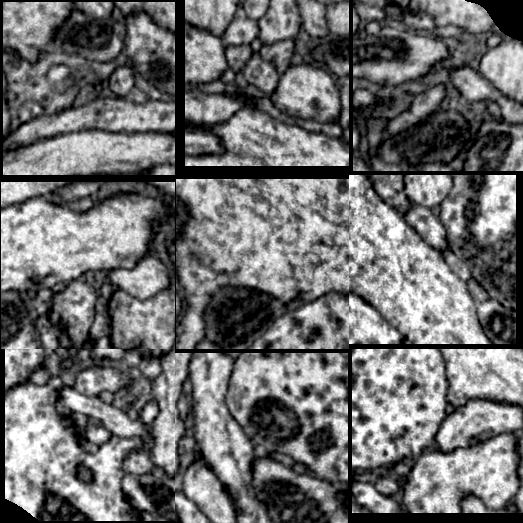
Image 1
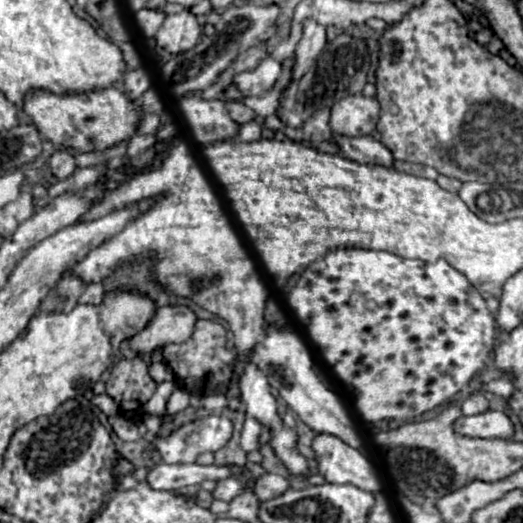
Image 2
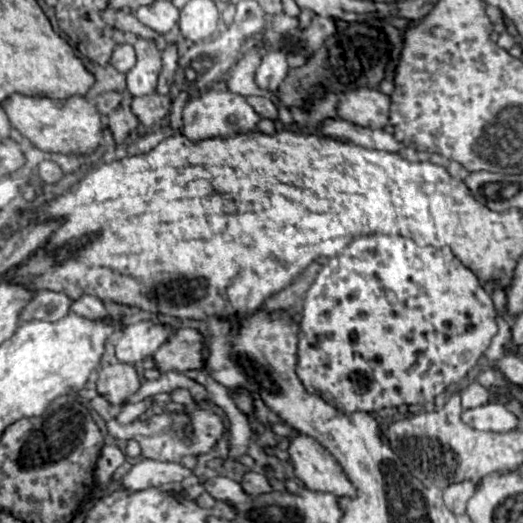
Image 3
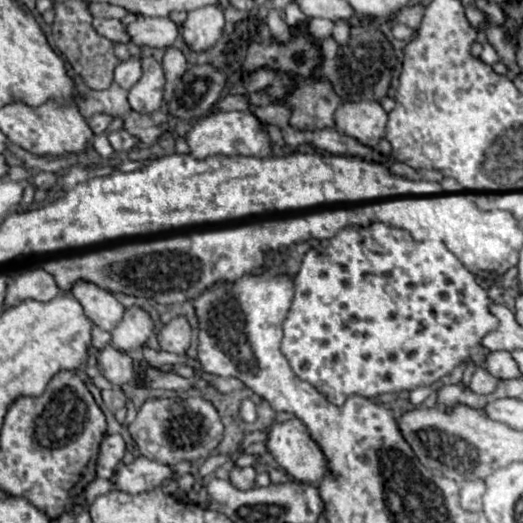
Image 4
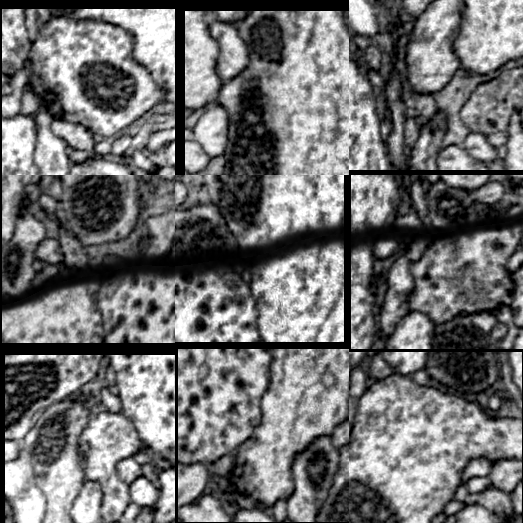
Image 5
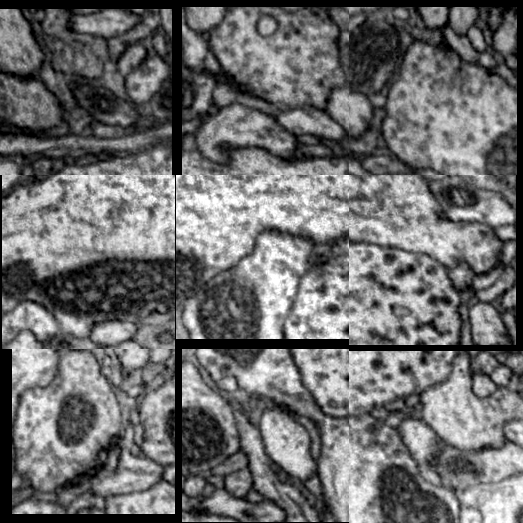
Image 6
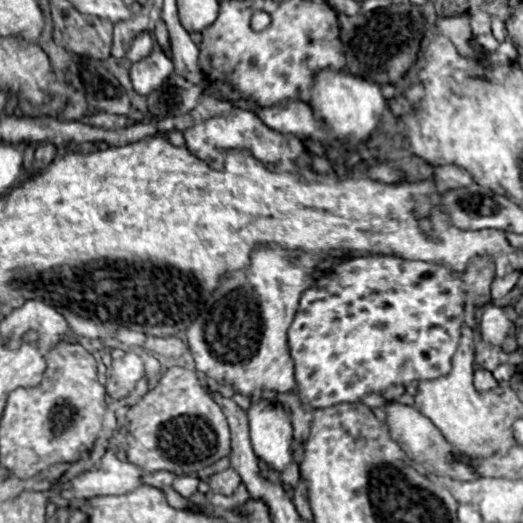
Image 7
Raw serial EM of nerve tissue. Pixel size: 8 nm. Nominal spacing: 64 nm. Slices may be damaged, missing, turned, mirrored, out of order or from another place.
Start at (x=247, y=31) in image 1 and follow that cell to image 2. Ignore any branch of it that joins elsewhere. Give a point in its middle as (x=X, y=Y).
(x=139, y=82)

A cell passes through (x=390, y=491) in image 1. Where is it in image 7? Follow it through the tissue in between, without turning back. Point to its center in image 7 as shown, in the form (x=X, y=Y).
(x=484, y=379)

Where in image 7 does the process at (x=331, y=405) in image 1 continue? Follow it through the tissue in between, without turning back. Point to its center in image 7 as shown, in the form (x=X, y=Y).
(x=376, y=318)

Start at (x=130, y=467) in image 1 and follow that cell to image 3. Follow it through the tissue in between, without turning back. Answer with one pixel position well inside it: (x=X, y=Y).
(x=255, y=483)

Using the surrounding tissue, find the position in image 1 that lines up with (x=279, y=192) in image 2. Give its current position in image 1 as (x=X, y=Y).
(x=335, y=217)

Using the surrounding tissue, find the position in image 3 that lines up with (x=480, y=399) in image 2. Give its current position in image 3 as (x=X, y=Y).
(x=479, y=393)

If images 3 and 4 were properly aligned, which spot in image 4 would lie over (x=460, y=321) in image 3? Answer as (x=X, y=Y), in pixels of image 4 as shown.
(x=460, y=311)

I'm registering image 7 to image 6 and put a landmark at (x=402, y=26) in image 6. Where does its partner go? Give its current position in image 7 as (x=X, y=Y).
(x=419, y=12)

